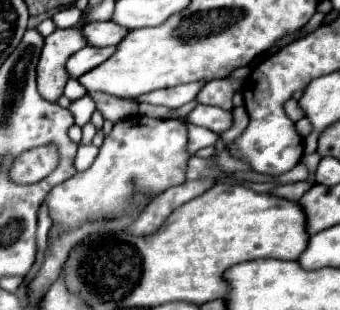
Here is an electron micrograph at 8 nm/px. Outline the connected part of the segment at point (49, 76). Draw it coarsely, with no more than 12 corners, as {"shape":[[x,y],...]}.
{"shape":[[80,28],[44,38],[38,92],[56,102],[68,82],[66,62],[86,46]]}

